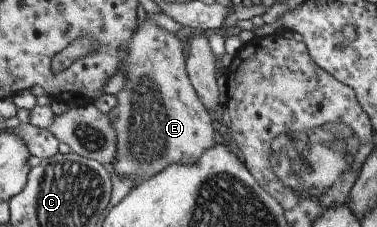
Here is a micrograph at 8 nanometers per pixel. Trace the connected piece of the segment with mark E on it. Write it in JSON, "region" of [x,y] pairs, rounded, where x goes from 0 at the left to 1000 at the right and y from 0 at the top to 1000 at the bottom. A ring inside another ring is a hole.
{"region":[[[387,75],[358,123],[337,211],[337,247],[316,291],[316,304],[332,317],[332,388],[308,419],[310,467],[286,493],[286,511],[294,555],[310,581],[310,687],[300,740],[318,775],[347,775],[369,811],[454,722],[517,722],[533,678],[549,652],[565,652],[573,630],[554,489],[533,458],[528,414],[501,352],[488,167],[422,123],[411,88]]]}

